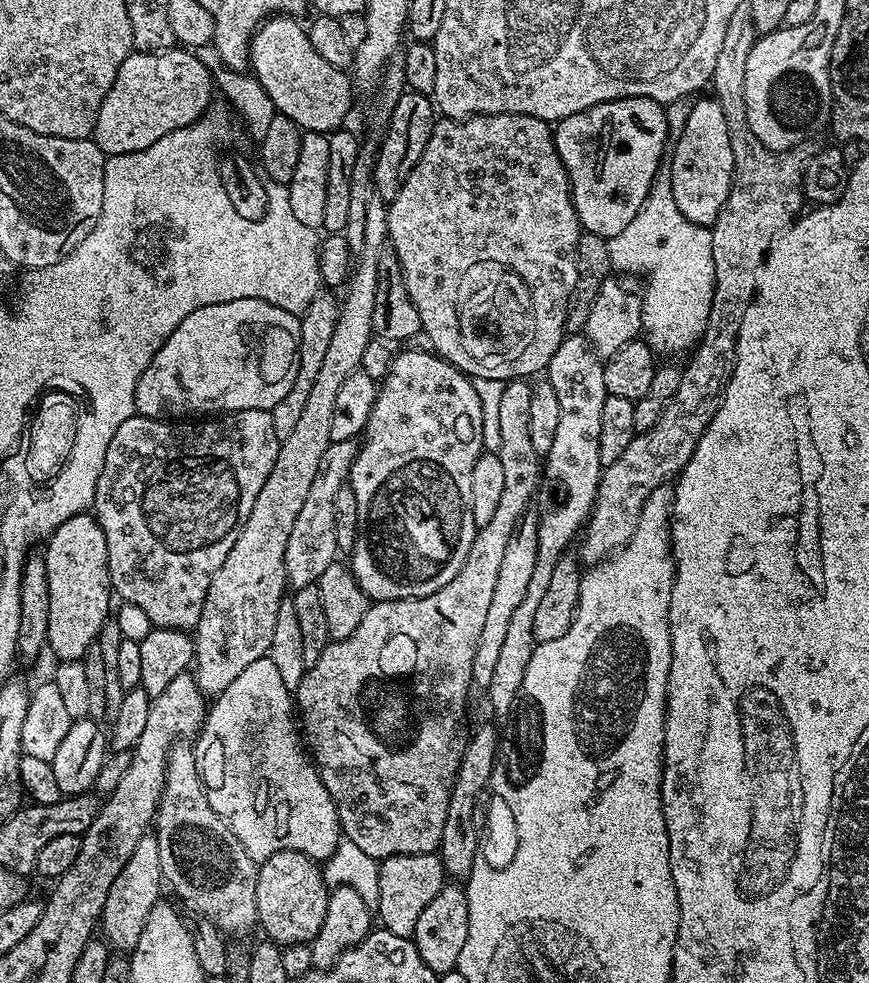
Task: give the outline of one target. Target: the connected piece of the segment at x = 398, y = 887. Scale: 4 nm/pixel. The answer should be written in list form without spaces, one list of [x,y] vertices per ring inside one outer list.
[[[436,852],[426,854],[398,854],[379,861],[378,902],[374,906],[379,923],[390,934],[411,938],[414,926],[434,894],[446,883],[446,873]]]

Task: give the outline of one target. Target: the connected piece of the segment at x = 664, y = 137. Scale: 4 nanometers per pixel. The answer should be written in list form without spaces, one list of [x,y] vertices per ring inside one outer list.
[[[628,96],[625,100],[605,100],[555,125],[556,149],[568,172],[574,210],[583,231],[611,238],[634,222],[634,214],[642,210],[656,171],[662,166],[660,159],[665,159],[670,144],[668,116],[664,112],[665,105],[656,100]]]

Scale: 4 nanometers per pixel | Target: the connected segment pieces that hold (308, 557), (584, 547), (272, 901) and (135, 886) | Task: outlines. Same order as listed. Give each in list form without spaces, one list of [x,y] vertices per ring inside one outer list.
[[[355,439],[334,440],[329,444],[322,462],[318,462],[318,474],[310,482],[310,491],[306,493],[306,502],[302,502],[302,511],[294,521],[294,530],[290,530],[290,542],[286,542],[284,575],[293,589],[307,584],[315,584],[322,570],[337,559],[336,535],[334,534],[334,498],[338,490],[344,488],[352,475],[352,464],[360,453],[360,444]]]
[[[742,2],[738,10],[730,18],[730,26],[726,26],[726,38],[722,38],[722,51],[718,54],[718,62],[714,66],[714,74],[710,81],[713,88],[714,98],[722,106],[722,114],[726,114],[726,130],[730,130],[730,150],[734,150],[734,174],[730,194],[724,203],[724,209],[718,214],[718,218],[710,225],[712,229],[712,253],[714,254],[714,294],[710,306],[710,318],[706,322],[706,330],[700,337],[694,351],[691,353],[692,361],[683,365],[678,382],[678,394],[674,394],[672,400],[667,401],[662,410],[662,418],[650,430],[637,432],[636,436],[626,446],[622,458],[618,462],[607,465],[601,471],[600,485],[596,501],[592,507],[592,514],[586,521],[586,527],[582,532],[584,541],[580,544],[579,559],[585,565],[591,566],[607,560],[617,550],[628,543],[628,539],[634,534],[638,526],[638,518],[642,518],[642,506],[646,506],[646,498],[656,488],[663,488],[673,478],[679,476],[681,470],[690,462],[706,426],[714,418],[714,414],[720,405],[720,398],[724,394],[724,387],[732,376],[732,364],[736,361],[736,339],[742,318],[750,306],[750,302],[756,293],[756,275],[775,242],[777,236],[801,215],[805,207],[804,199],[804,165],[805,157],[795,151],[772,152],[750,130],[746,122],[746,102],[744,101],[744,67],[748,52],[752,43],[758,39],[758,33],[752,27],[752,15],[747,3]]]
[[[279,852],[266,858],[256,870],[256,918],[263,935],[281,946],[308,944],[322,930],[329,891],[321,865],[306,854]]]
[[[155,835],[143,836],[134,846],[134,854],[130,854],[130,862],[122,866],[122,874],[114,878],[114,886],[110,886],[110,894],[106,894],[106,906],[100,916],[103,939],[117,953],[130,954],[138,946],[138,938],[142,938],[142,930],[146,927],[146,918],[150,918],[150,910],[161,903],[160,884],[162,888],[162,858],[158,858],[158,842]]]

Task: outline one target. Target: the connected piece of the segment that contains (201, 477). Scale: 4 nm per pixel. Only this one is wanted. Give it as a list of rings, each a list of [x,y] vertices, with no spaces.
[[[238,410],[215,418],[204,418],[199,422],[169,422],[152,420],[148,416],[134,415],[118,430],[114,430],[114,438],[110,438],[110,446],[106,446],[106,462],[103,463],[101,477],[98,478],[94,515],[102,526],[102,534],[106,534],[106,554],[108,555],[108,573],[112,579],[112,591],[125,604],[139,606],[150,618],[153,626],[158,628],[195,629],[202,618],[202,606],[206,602],[206,590],[210,590],[210,578],[214,578],[214,570],[222,566],[226,554],[234,550],[234,542],[238,542],[238,534],[250,518],[250,509],[254,507],[254,498],[258,498],[258,490],[266,486],[266,478],[270,478],[270,470],[274,470],[274,462],[278,458],[281,437],[274,434],[274,422],[271,411]]]

